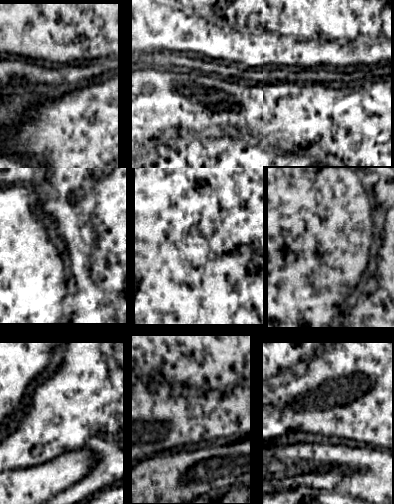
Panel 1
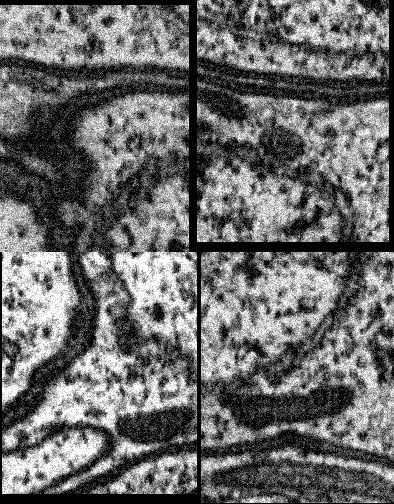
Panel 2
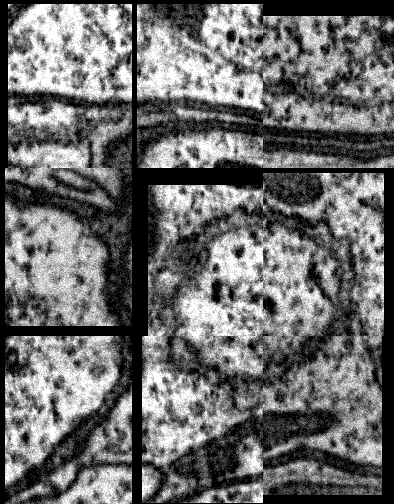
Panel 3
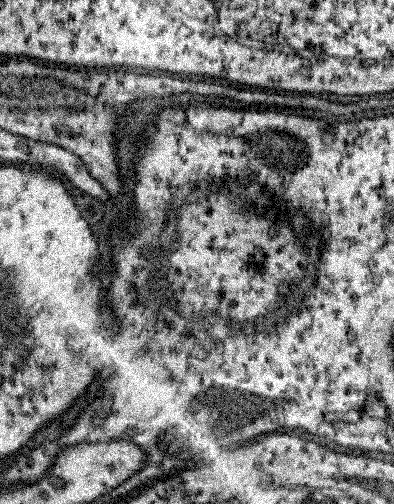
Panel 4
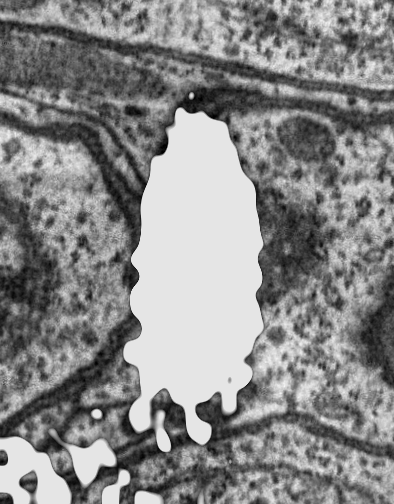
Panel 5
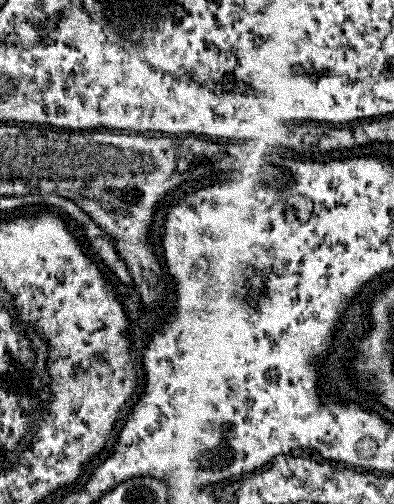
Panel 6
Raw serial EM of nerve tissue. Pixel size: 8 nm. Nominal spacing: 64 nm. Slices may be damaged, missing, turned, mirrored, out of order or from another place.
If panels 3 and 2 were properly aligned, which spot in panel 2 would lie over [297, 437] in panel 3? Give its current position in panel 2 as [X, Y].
[288, 420]

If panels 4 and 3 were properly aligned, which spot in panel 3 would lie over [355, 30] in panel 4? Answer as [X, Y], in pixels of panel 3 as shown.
[374, 74]

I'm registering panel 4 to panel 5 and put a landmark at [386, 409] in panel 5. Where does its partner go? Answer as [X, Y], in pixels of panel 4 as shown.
[378, 415]

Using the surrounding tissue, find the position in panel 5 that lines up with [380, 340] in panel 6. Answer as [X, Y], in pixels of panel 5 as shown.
[389, 317]

